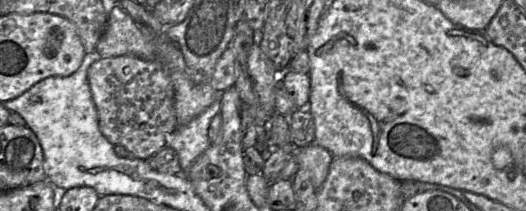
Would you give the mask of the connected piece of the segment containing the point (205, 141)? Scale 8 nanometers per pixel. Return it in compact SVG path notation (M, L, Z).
M221 95L205 111L169 136L167 146L177 153L183 173L187 173L193 161L209 147L209 126L220 109Z

